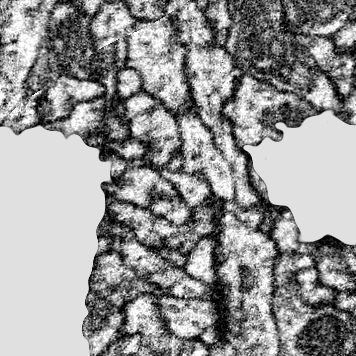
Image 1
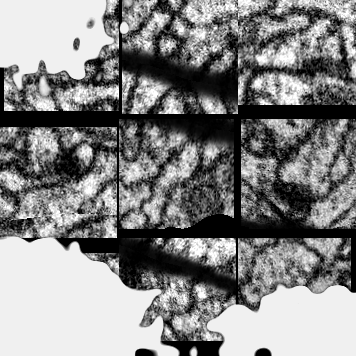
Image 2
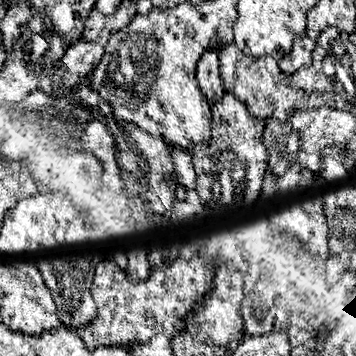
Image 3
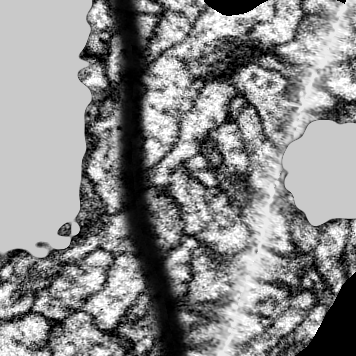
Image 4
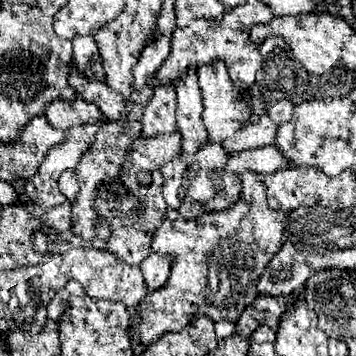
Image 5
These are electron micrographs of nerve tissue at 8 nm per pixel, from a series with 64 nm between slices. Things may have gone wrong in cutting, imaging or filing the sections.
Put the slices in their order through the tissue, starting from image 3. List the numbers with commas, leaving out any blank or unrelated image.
3, 5, 1, 4, 2

